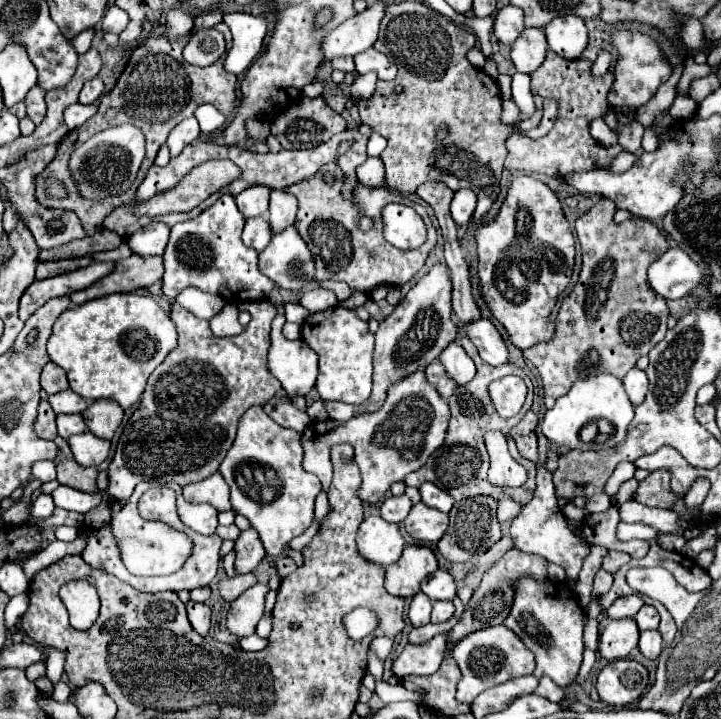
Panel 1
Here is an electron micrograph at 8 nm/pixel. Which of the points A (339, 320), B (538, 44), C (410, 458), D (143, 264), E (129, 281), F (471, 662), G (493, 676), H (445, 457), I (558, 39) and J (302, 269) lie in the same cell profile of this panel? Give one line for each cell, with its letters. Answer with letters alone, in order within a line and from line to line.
A
B
C
D E
F G
H
I
J

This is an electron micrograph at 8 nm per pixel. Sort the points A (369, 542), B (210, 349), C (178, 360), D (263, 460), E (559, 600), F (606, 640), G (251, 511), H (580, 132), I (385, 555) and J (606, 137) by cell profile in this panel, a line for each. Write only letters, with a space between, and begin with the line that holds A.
A I
B C
D G
E
F
H
J

